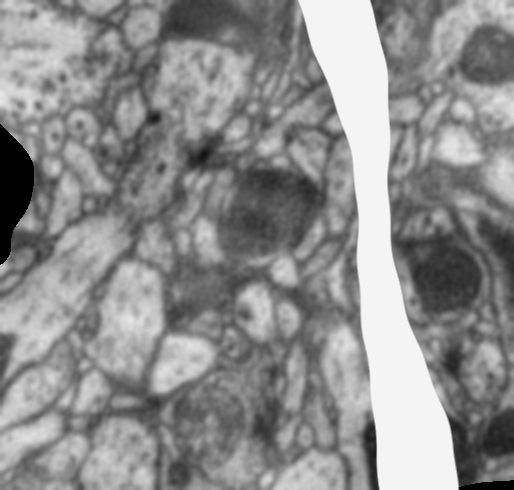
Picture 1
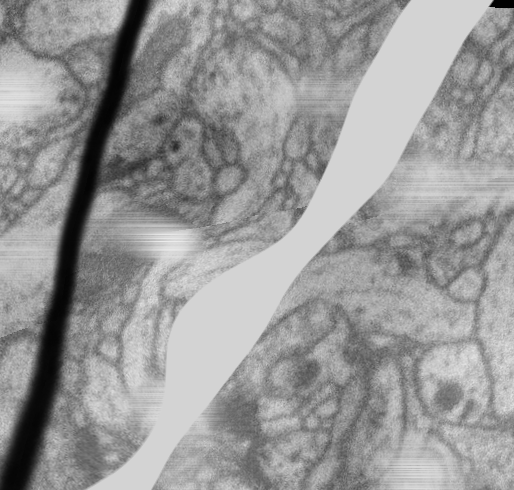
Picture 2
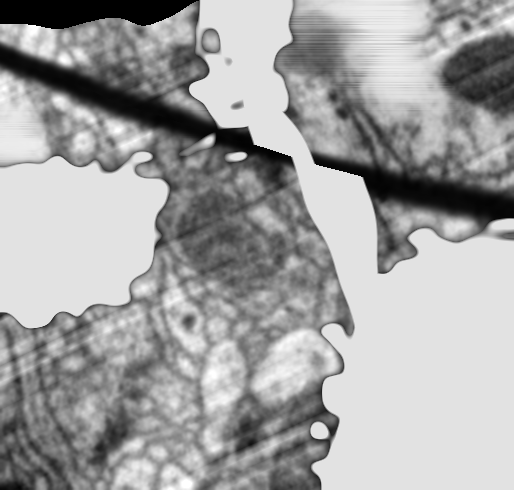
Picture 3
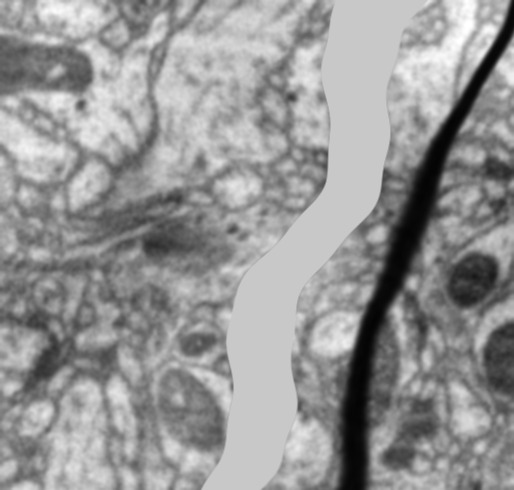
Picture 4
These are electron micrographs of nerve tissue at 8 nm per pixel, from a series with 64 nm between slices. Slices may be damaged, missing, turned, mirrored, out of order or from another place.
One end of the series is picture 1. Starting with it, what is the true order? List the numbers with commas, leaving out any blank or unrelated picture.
1, 2, 3, 4

